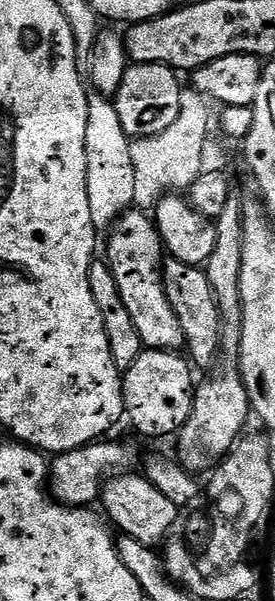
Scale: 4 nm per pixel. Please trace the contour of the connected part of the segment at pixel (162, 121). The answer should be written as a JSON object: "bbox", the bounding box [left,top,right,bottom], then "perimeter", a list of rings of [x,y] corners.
{"bbox":[112,64,184,137],"perimeter":[[[131,64],[124,75],[124,83],[120,83],[120,91],[112,98],[116,107],[116,115],[120,115],[120,127],[124,127],[127,137],[151,137],[176,123],[176,115],[180,115],[180,95],[184,88],[183,82],[178,82],[179,74],[168,65]]]}

